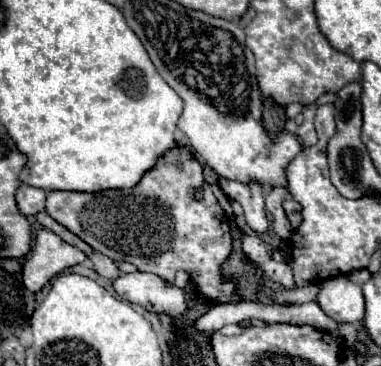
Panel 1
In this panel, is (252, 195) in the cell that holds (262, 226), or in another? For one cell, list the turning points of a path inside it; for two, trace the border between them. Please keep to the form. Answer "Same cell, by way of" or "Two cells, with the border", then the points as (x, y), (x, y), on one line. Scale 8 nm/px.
Same cell, by way of (259, 210)

